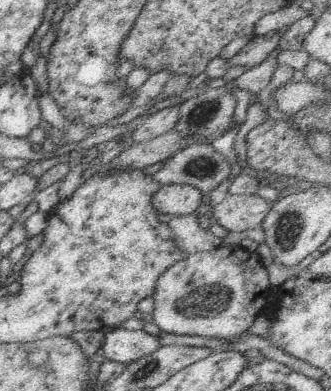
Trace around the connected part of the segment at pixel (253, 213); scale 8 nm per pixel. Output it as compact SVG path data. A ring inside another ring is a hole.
M254 192L252 195L229 195L213 207L211 218L228 231L243 232L260 226L272 206L273 203L268 203L265 197L258 192Z

